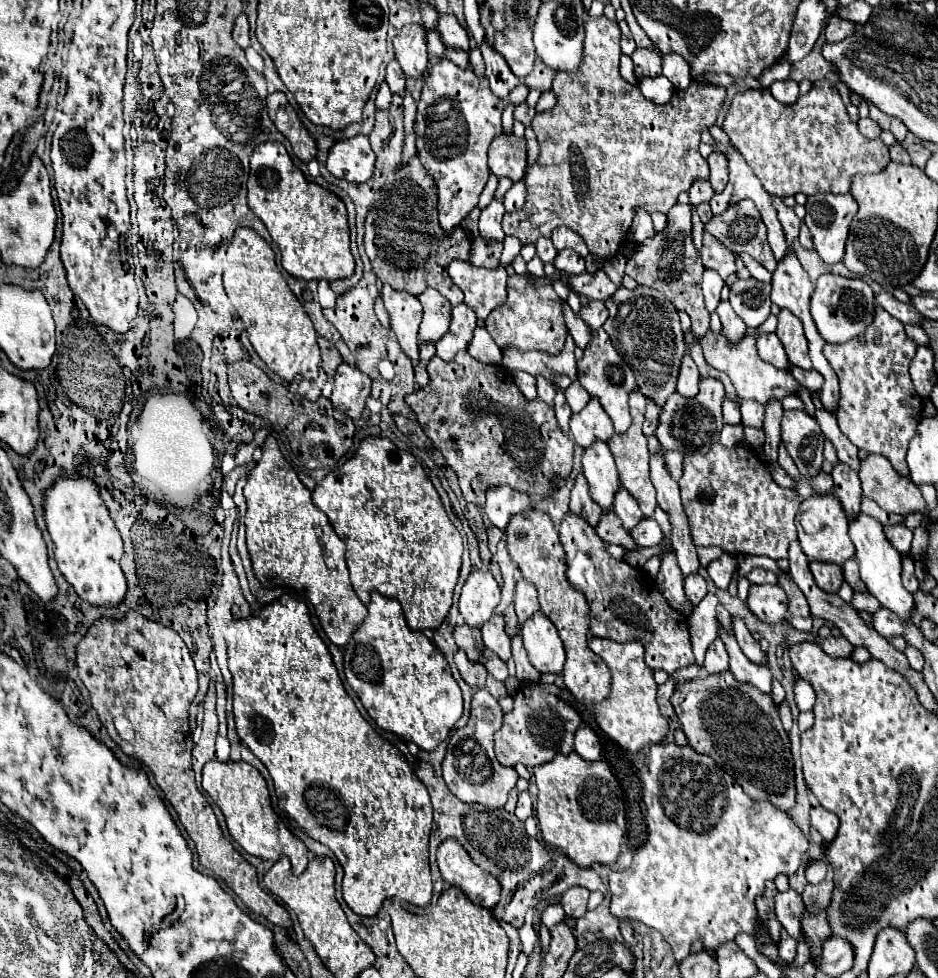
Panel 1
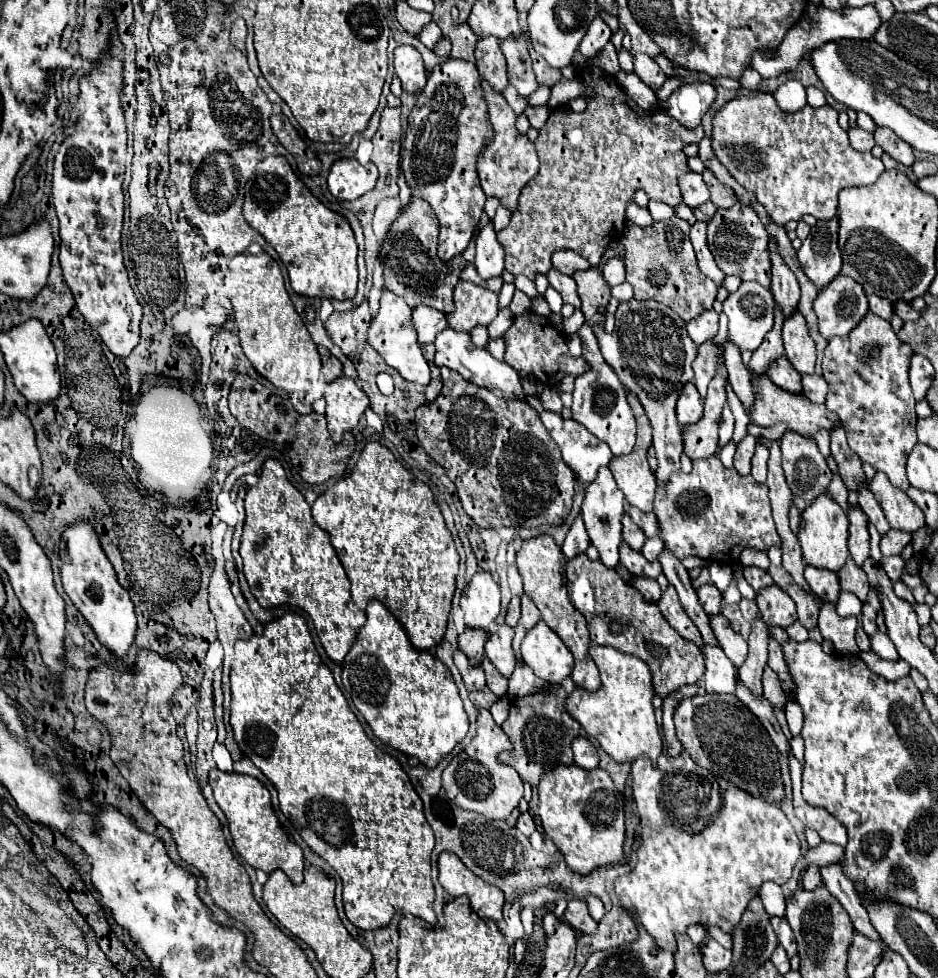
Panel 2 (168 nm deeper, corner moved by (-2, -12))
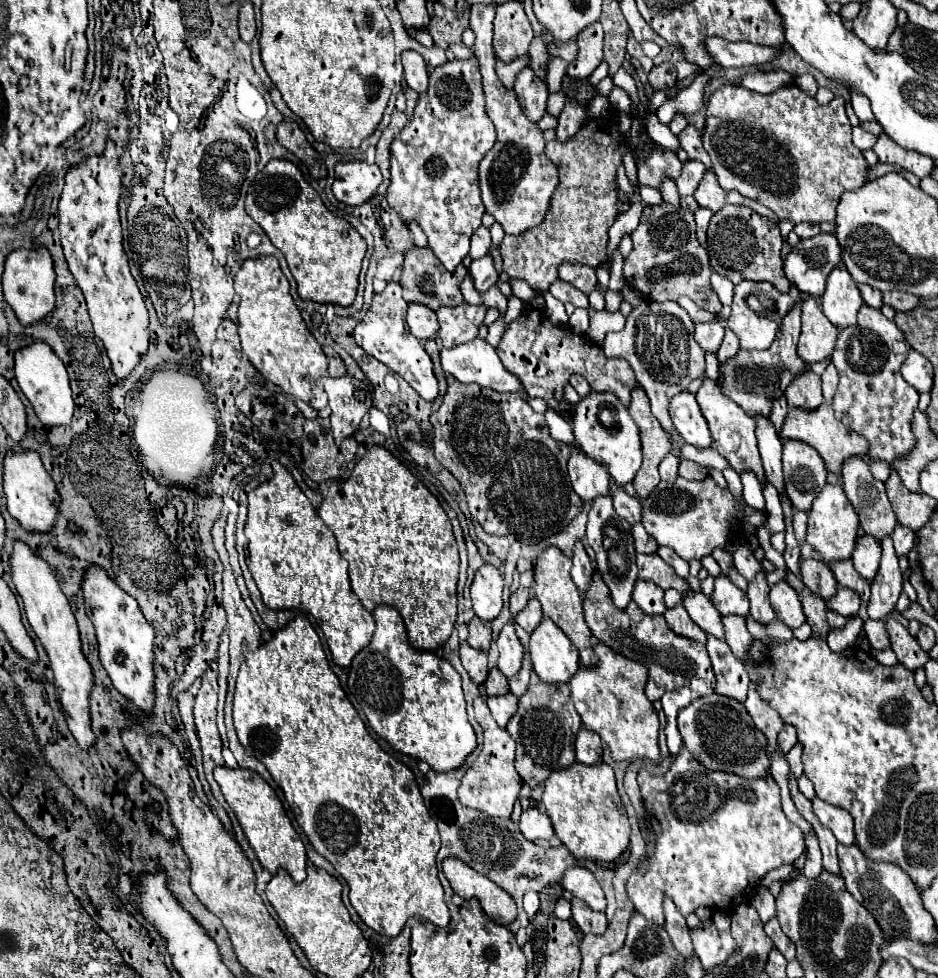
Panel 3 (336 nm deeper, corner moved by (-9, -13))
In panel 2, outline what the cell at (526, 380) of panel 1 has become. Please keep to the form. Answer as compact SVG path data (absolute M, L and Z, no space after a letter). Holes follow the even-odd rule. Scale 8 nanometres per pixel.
M527 396L527 402L541 414L541 420L543 420L545 428L549 430L551 438L559 444L559 448L561 448L561 452L563 452L563 460L565 460L565 464L573 470L577 482L589 484L589 482L593 482L593 480L597 478L597 472L599 472L601 466L609 466L609 462L611 462L611 458L613 458L609 446L605 446L605 442L601 442L601 440L597 440L597 438L591 438L589 430L585 430L585 426L581 426L579 422L573 422L573 420L563 420L563 418L561 418L559 414L555 414L555 412L547 412L535 396Z

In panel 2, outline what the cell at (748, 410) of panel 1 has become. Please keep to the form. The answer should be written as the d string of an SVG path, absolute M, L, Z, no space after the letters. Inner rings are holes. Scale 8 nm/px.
M761 442L757 444L757 450L755 450L755 456L753 456L753 468L751 468L751 476L757 484L763 484L765 482L765 474L767 474L767 456L769 456L769 450L767 446L761 446Z

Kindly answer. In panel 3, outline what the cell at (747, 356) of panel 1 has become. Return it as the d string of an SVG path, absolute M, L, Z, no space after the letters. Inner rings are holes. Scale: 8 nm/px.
M822 403L818 407L818 411L800 411L800 407L788 407L788 415L782 423L782 429L780 429L780 437L786 441L786 439L800 439L800 441L806 441L808 445L812 445L824 459L828 471L832 471L834 475L840 477L840 467L842 467L842 461L850 455L864 455L866 449L868 449L868 443L866 439L862 439L856 431L852 431L850 427L844 427L832 413L832 405L828 403Z

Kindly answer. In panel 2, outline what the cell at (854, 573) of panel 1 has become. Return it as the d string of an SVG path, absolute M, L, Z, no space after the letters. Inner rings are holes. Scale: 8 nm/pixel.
M847 558L845 566L837 572L837 576L839 576L841 590L853 592L861 602L865 602L867 592L869 592L869 580L867 580L867 574L859 566L855 566L851 558Z

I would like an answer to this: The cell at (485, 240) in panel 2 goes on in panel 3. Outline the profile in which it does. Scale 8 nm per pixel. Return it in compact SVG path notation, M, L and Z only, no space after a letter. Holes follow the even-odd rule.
M486 253L484 257L472 261L470 273L472 273L472 279L474 279L474 287L480 293L490 289L498 281L498 271L494 267L494 257L490 253Z

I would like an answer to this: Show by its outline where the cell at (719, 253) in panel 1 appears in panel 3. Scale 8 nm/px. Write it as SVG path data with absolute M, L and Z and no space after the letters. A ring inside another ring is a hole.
M698 209L698 211L694 213L696 225L698 225L698 239L700 239L700 245L702 245L702 247L706 247L706 229L708 229L708 223L710 223L710 217L712 217L712 215L714 215L714 213L708 211L708 209Z

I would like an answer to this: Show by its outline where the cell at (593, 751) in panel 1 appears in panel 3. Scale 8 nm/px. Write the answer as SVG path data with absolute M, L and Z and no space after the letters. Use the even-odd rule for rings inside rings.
M582 729L576 737L576 759L584 765L596 765L602 761L602 739L588 731L588 729Z

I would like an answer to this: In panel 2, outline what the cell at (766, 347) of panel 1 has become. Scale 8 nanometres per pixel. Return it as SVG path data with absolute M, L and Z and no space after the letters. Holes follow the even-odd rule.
M781 356L779 360L775 360L771 366L769 366L769 380L773 384L777 384L779 388L791 392L791 394L801 394L803 392L803 386L801 386L801 374L791 366L791 362Z

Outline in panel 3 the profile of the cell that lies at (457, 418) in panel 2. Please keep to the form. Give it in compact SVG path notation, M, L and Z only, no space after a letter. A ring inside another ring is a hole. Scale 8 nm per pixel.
M446 375L446 381L448 391L442 407L430 417L434 427L432 449L436 459L460 481L472 517L486 533L512 533L522 543L538 543L564 529L582 511L582 499L576 495L568 479L566 463L570 447L552 439L544 415L532 411L532 407L518 395L496 393L474 383L464 385L458 383L458 379L452 379L452 375Z

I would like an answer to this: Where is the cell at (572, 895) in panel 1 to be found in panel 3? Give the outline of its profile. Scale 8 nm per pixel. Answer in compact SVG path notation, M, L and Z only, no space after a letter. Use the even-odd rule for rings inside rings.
M572 899L572 919L576 921L576 925L584 931L584 933L604 933L608 929L608 919L602 911L594 911L590 909L584 901L580 899Z

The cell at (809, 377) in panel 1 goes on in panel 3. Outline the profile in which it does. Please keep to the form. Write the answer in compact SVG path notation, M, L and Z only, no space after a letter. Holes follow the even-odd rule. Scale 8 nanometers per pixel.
M830 363L826 367L826 371L822 373L822 393L824 393L824 401L826 403L832 403L832 397L836 393L836 387L838 387L838 373L836 373L834 365Z

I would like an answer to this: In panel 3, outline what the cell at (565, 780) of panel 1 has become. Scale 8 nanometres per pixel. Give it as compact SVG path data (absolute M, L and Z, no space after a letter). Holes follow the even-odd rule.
M574 763L566 769L554 771L544 785L542 803L554 825L554 833L576 859L610 863L626 851L630 843L630 823L616 791L616 777L610 765Z

